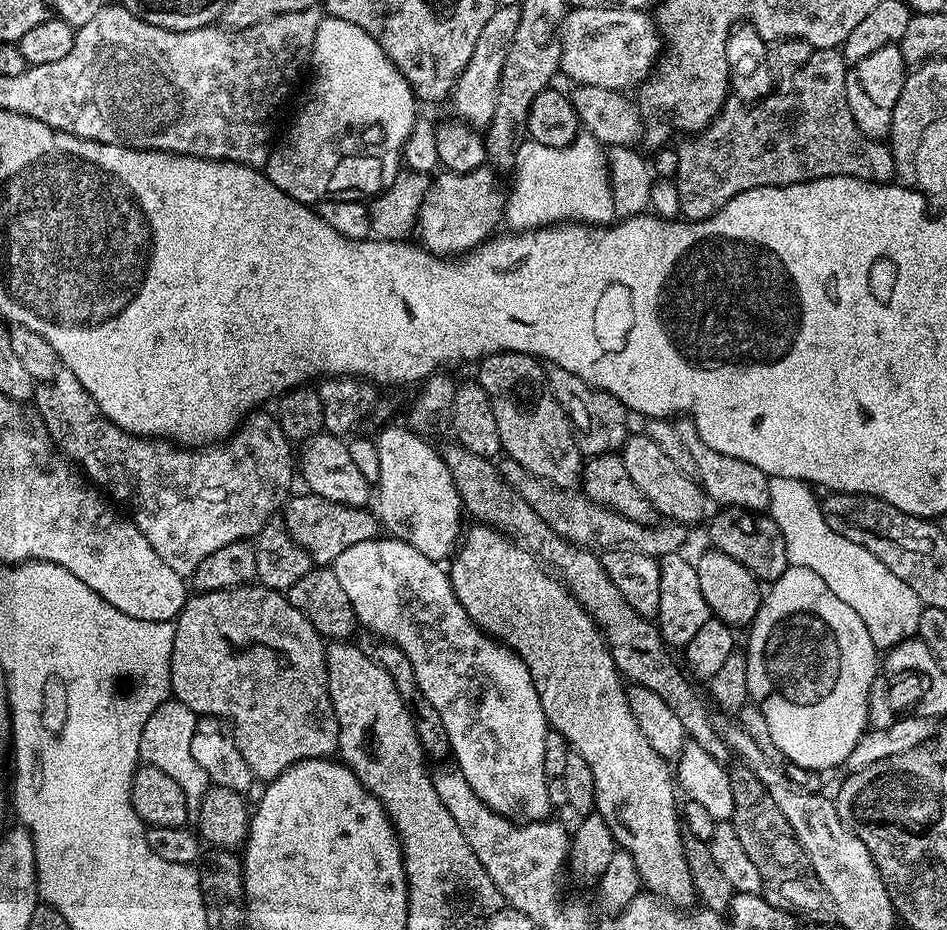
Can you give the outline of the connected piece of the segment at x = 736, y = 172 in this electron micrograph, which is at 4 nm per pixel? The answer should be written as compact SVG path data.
M818 48L812 51L806 66L801 68L794 77L796 85L792 88L792 93L785 100L768 98L759 106L749 106L741 100L732 98L725 103L718 115L716 115L707 128L702 131L689 135L681 144L678 144L676 153L678 154L678 174L674 178L678 198L680 199L680 216L685 220L705 220L713 216L730 198L742 194L746 190L755 188L765 188L766 186L786 186L787 184L801 184L807 180L817 180L818 178L830 178L831 176L853 176L859 180L869 180L875 184L887 184L896 176L896 163L892 157L891 147L887 143L879 140L871 140L854 122L854 114L850 114L850 106L846 102L846 78L848 77L849 65L844 59L843 51L840 48Z

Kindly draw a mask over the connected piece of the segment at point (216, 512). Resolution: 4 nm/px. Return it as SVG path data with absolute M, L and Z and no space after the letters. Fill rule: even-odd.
M67 370L57 372L53 380L37 387L35 404L35 411L53 444L97 489L107 493L127 513L146 542L154 546L154 554L158 554L158 558L162 558L162 562L166 562L166 566L170 566L170 570L179 576L190 578L194 570L198 570L198 562L214 554L214 550L222 550L222 546L230 546L230 542L256 537L261 528L275 517L272 515L275 512L277 515L278 509L293 491L293 445L286 438L275 415L268 413L267 416L264 410L251 413L227 440L199 450L189 450L159 438L132 436L114 426L105 418L102 410L98 410L94 398L90 398L82 382L78 382L78 378Z

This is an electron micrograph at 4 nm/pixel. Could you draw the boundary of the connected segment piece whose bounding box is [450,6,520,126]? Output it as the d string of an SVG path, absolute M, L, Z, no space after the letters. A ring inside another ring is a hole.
M497 7L496 13L482 26L482 34L478 34L478 42L474 42L474 52L470 54L470 60L466 62L466 70L457 78L452 88L450 105L457 112L461 121L472 126L487 126L492 120L494 106L496 105L496 91L502 78L503 64L506 62L506 54L514 32L518 27L519 7Z

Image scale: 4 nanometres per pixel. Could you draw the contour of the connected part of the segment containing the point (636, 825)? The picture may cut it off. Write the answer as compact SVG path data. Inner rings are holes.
M476 522L471 526L468 537L466 532L450 560L452 589L458 602L462 602L466 614L479 628L507 644L522 658L526 670L530 670L549 729L562 734L571 751L580 752L582 758L586 758L594 773L595 811L605 819L617 845L634 858L641 885L673 906L691 905L688 903L696 900L696 891L690 878L690 866L686 866L685 833L678 800L676 804L678 792L674 787L673 769L669 761L661 758L658 750L646 742L646 734L642 734L638 722L634 722L628 688L592 613L587 612L551 571L522 545L486 524Z

